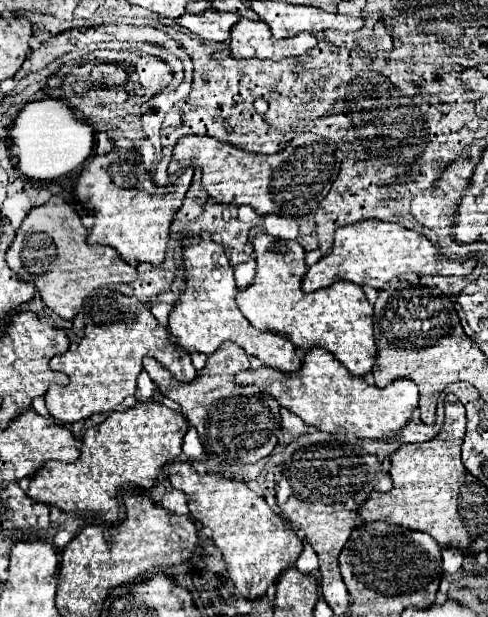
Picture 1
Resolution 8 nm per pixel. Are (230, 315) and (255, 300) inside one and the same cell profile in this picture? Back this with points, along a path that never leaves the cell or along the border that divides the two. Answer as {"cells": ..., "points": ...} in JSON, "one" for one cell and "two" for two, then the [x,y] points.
{"cells":"two","points":[[238,291],[236,297],[237,306],[243,313],[243,316],[251,323],[251,326],[254,326],[257,330],[280,334],[291,342]]}

